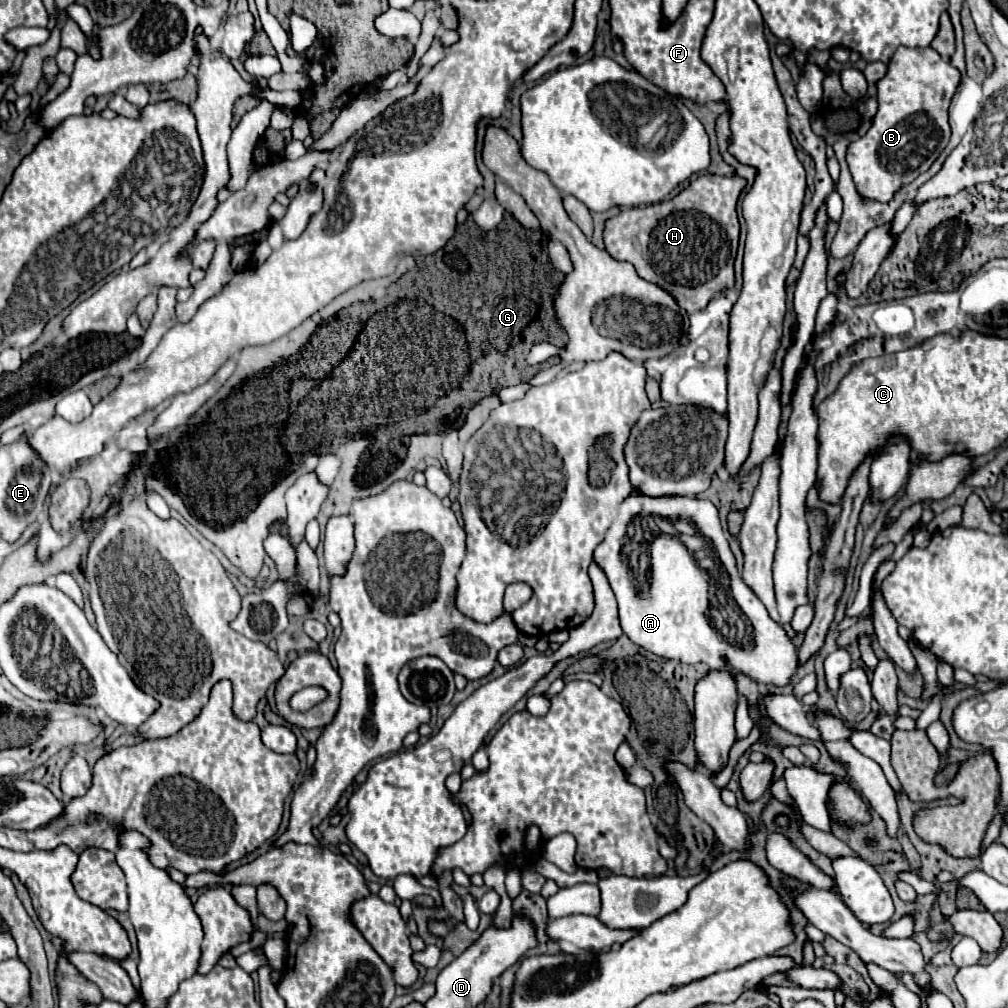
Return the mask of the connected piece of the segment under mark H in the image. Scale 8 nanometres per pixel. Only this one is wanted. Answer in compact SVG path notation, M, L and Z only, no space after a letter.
M701 175L673 199L621 211L605 223L605 249L615 259L633 263L645 281L671 293L691 315L707 307L715 293L735 283L733 261L739 241L737 199L745 185L747 181L739 175Z

